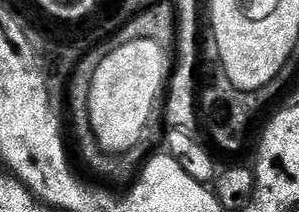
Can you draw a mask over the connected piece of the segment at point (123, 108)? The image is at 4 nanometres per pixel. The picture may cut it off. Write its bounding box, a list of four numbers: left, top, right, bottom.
[88,40,168,156]

